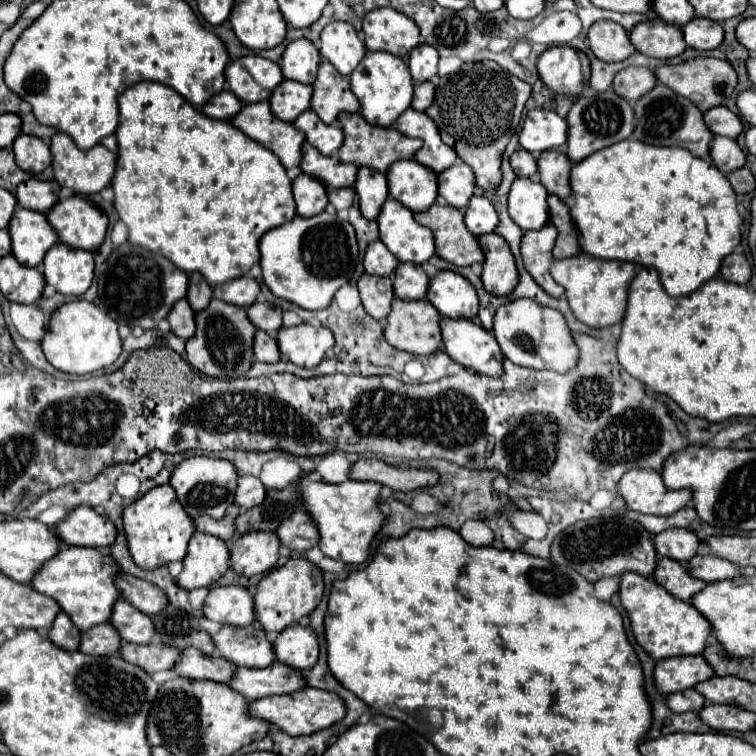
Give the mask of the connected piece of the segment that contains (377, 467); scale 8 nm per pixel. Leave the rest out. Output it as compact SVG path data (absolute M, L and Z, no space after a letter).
M377 458L357 460L351 468L351 478L353 480L373 480L373 482L393 488L395 492L411 492L419 488L429 488L439 482L439 474L435 470L391 466Z

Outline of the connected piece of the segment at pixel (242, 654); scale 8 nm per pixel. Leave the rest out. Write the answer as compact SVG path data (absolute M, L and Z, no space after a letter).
M223 626L221 632L213 636L213 642L221 656L237 666L267 668L275 662L275 652L261 626Z

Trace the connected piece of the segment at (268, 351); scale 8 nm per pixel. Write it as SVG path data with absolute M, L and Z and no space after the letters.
M263 330L255 332L253 354L255 354L255 360L259 360L259 362L279 362L279 358L281 358L275 338L265 334Z

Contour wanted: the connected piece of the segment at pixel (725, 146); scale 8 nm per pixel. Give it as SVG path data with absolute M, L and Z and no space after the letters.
M715 136L713 142L711 142L709 154L711 154L713 164L715 164L723 174L729 174L729 172L733 172L733 170L745 166L745 154L743 154L743 150L737 146L737 142L731 140L731 138Z

